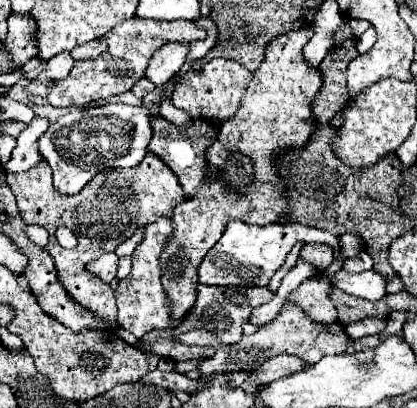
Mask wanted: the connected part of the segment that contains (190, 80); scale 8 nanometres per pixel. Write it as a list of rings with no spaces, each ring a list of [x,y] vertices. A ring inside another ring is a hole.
[[[218,57],[200,67],[190,67],[184,73],[184,83],[180,83],[180,87],[172,93],[172,103],[190,113],[194,119],[230,119],[238,111],[250,79],[252,73],[246,67],[240,67],[240,63],[232,59]]]

